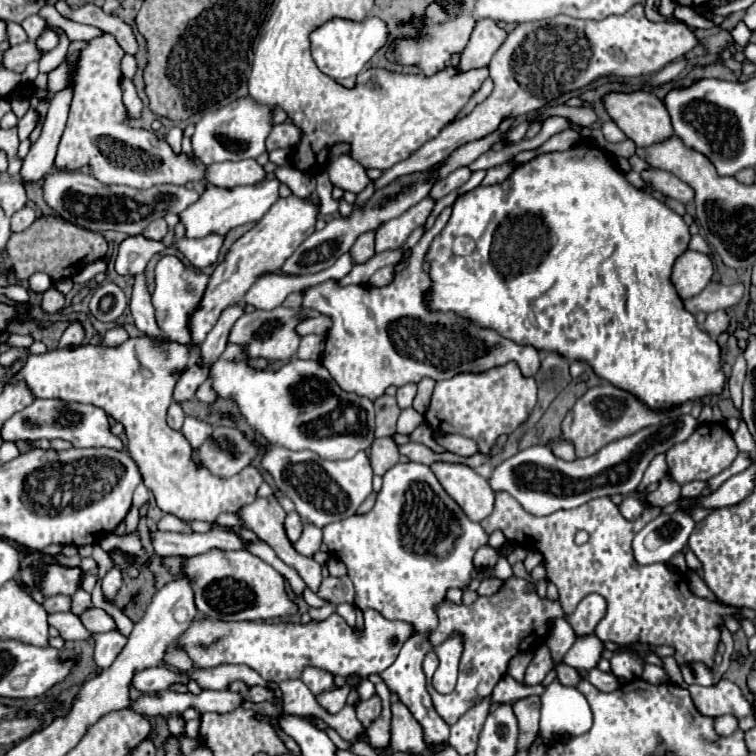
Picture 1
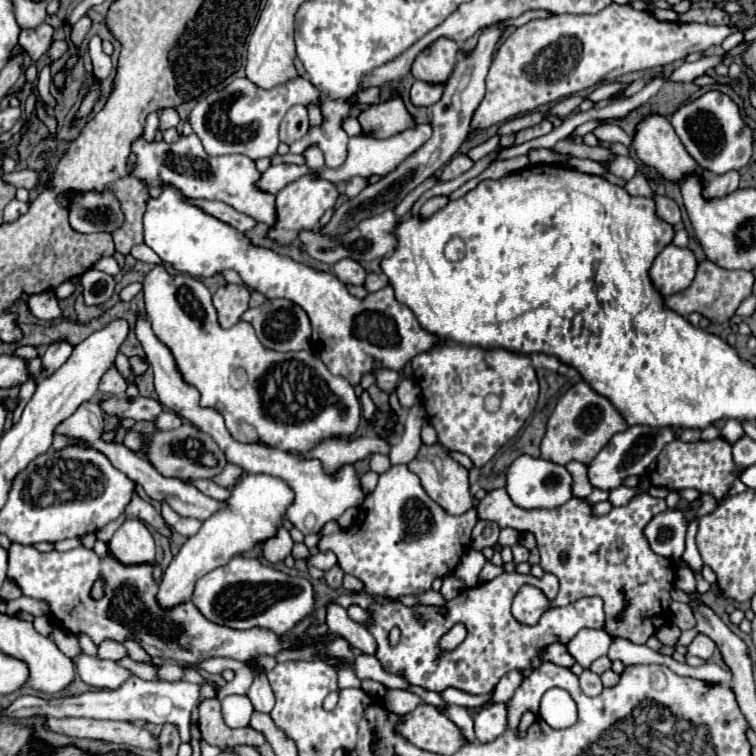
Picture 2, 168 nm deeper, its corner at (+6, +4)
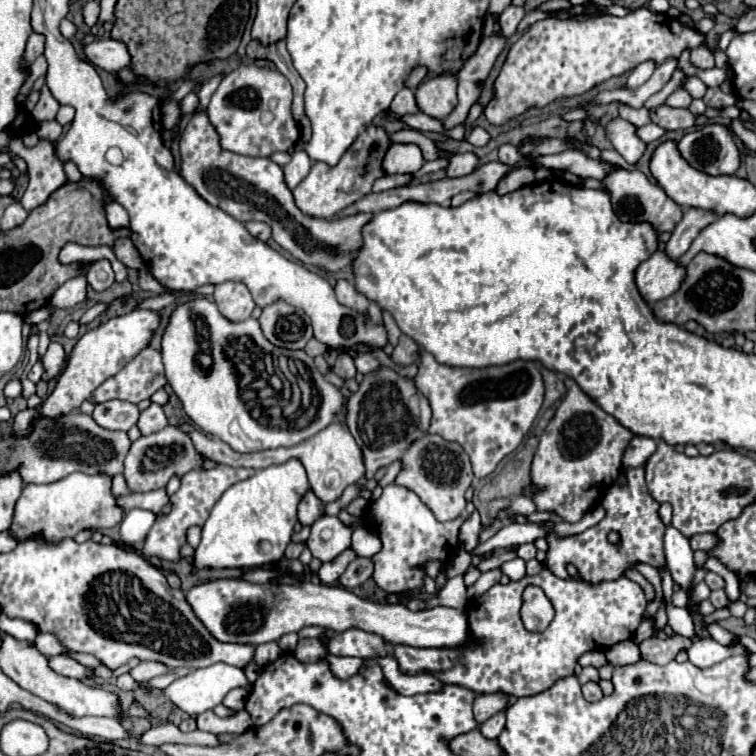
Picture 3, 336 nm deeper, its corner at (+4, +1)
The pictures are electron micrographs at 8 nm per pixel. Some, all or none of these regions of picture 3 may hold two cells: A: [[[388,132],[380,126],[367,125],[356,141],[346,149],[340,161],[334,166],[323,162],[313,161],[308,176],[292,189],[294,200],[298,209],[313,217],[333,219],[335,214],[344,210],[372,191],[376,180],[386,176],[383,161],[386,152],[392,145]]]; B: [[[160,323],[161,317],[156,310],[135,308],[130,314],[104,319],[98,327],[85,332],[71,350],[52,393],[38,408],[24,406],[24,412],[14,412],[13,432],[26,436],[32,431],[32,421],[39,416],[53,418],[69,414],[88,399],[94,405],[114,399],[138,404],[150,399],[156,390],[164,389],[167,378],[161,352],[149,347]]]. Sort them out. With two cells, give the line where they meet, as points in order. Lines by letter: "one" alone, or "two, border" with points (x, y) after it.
A: one
B: two, border (148, 347), (144, 347), (114, 375), (108, 377), (91, 394), (89, 399)

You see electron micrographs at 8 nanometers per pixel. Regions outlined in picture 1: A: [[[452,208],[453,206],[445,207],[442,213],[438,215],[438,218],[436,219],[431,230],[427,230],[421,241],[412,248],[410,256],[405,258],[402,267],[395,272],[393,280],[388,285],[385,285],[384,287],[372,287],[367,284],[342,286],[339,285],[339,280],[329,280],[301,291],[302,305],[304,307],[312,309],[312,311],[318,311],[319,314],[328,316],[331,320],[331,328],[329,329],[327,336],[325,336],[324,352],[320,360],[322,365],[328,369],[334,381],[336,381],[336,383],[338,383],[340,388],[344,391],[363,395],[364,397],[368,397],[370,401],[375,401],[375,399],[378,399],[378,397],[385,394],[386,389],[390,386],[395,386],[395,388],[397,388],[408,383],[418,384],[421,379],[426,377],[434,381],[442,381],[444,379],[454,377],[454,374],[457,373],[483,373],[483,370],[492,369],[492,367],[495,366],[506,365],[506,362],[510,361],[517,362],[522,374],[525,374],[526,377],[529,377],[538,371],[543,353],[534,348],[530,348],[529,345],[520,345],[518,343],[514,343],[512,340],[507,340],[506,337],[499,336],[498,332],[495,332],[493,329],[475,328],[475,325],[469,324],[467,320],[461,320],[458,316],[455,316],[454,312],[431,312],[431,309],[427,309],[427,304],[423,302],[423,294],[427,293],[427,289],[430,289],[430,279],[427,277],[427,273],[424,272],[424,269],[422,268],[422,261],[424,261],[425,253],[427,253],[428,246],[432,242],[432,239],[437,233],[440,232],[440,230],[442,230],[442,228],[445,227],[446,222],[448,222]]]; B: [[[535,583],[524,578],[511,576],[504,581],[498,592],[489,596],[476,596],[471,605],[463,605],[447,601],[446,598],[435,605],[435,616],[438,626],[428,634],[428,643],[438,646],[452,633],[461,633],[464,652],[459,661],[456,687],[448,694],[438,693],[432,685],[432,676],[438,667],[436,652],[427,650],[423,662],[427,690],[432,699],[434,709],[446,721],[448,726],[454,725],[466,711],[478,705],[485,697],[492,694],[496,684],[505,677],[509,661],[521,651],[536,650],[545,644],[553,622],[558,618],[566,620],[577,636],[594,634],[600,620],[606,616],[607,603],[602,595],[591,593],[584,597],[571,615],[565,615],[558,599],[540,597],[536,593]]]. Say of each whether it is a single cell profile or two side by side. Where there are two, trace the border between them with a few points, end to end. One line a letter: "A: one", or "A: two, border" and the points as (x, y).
A: one
B: one

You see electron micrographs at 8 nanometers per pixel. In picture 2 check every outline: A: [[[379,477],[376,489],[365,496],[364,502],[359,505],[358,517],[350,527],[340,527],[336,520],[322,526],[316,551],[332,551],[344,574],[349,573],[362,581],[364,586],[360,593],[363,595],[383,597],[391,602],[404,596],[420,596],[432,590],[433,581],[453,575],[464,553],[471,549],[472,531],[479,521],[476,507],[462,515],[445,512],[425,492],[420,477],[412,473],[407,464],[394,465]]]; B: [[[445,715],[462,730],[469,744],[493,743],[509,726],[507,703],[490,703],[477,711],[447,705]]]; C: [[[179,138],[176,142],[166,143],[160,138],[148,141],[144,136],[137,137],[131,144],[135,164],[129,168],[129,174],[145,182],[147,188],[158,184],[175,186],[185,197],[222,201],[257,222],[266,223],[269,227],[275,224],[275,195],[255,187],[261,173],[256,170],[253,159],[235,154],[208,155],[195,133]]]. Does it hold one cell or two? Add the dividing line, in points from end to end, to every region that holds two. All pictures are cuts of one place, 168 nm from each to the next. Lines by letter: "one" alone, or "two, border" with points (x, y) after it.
A: one
B: two, border (474, 711), (472, 718), (477, 741)
C: one

